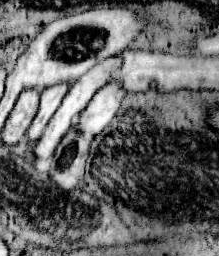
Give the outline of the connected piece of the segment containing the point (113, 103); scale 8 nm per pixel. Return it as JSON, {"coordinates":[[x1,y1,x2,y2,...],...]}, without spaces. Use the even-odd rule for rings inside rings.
{"coordinates":[[118,82,106,84,104,88,100,88,96,92,96,96,90,100,88,108,82,110,82,114,80,114,78,122,74,124,74,128,78,128,78,132,82,132,84,136,100,132,104,128,104,124,120,108,122,98,124,98,124,92,122,92]]}

